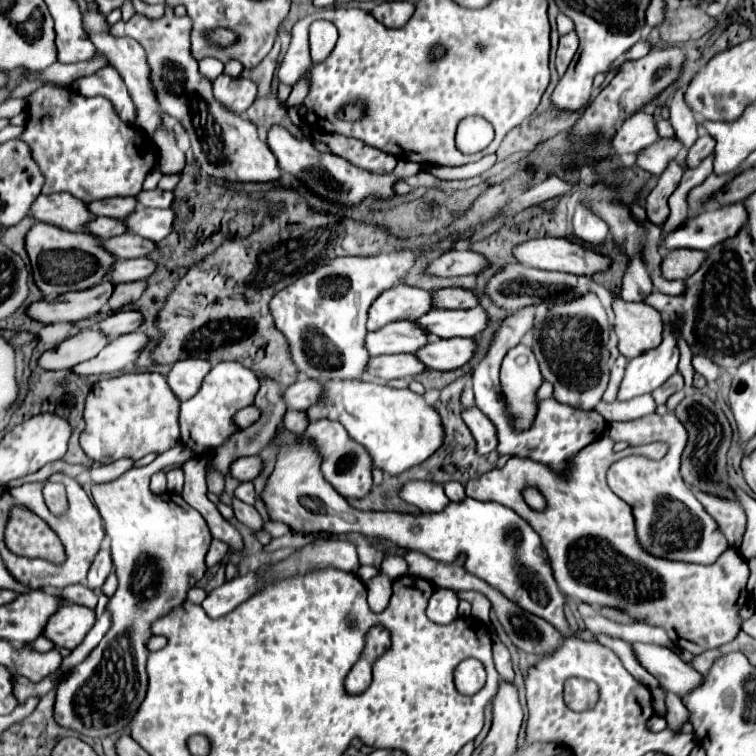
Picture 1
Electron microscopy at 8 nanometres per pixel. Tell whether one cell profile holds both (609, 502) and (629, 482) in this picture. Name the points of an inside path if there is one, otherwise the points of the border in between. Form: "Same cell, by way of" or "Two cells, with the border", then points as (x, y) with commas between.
Two cells, with the border (641, 457), (631, 456), (622, 458), (615, 464), (612, 464), (607, 473), (607, 481), (612, 492), (615, 492), (624, 502), (631, 505), (634, 517)

